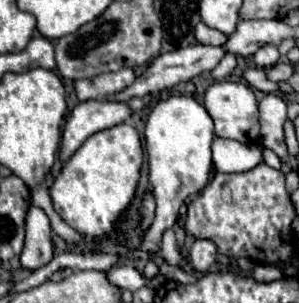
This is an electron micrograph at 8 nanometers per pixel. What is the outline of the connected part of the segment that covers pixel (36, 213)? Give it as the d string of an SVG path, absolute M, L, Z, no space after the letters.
M31 205L27 212L27 237L21 253L21 265L25 269L39 269L53 259L53 243L51 239L49 218L41 207Z

